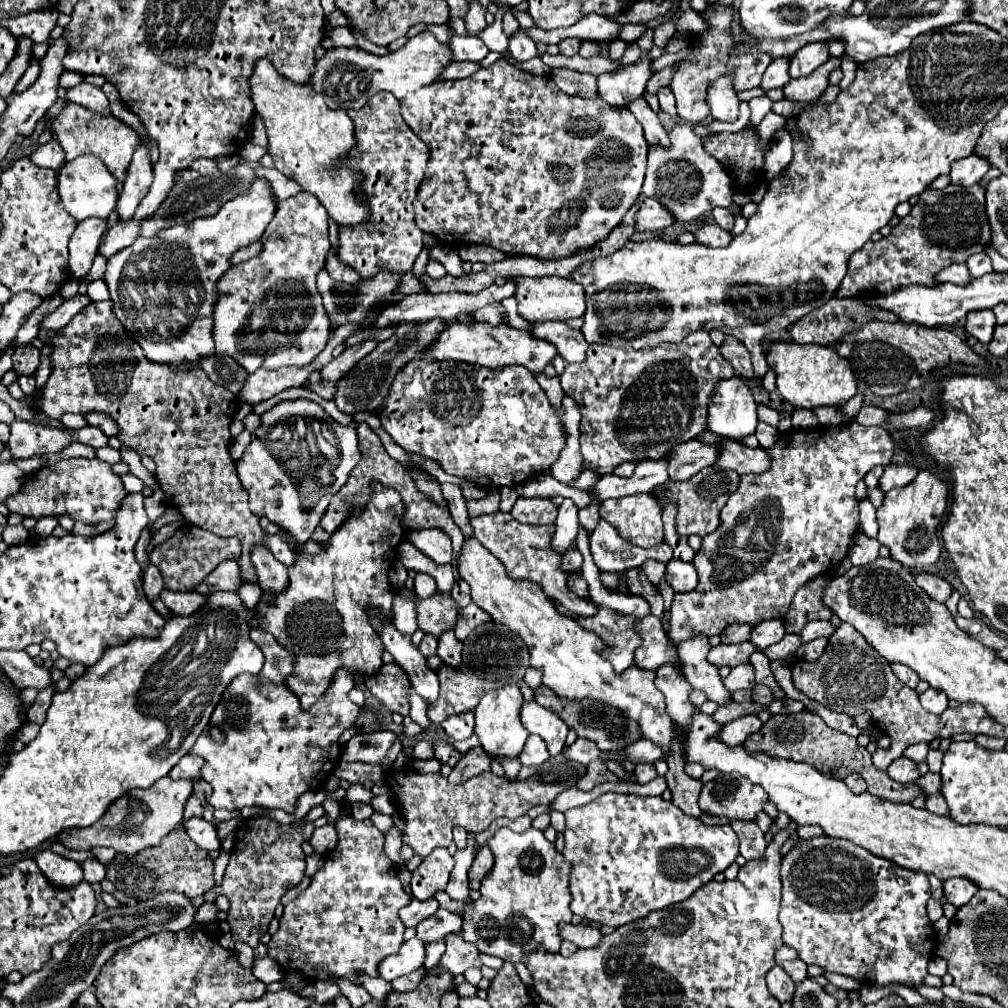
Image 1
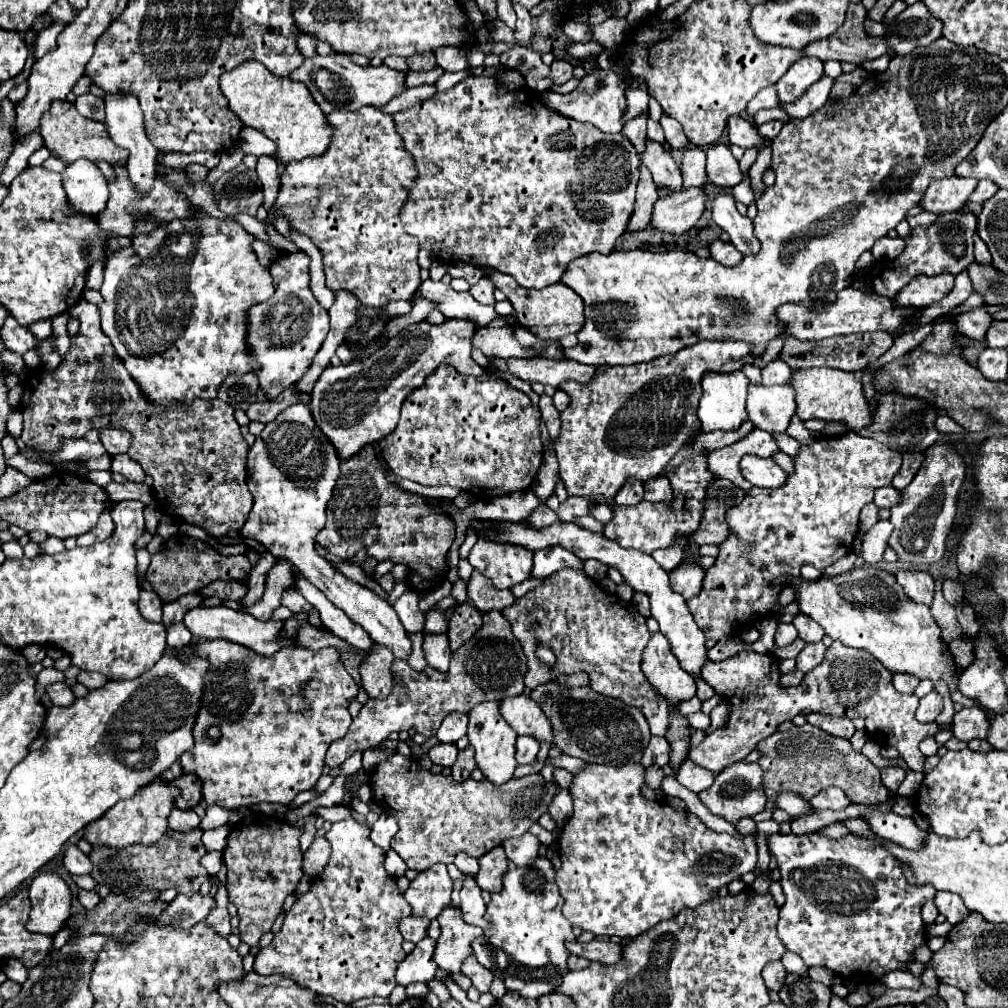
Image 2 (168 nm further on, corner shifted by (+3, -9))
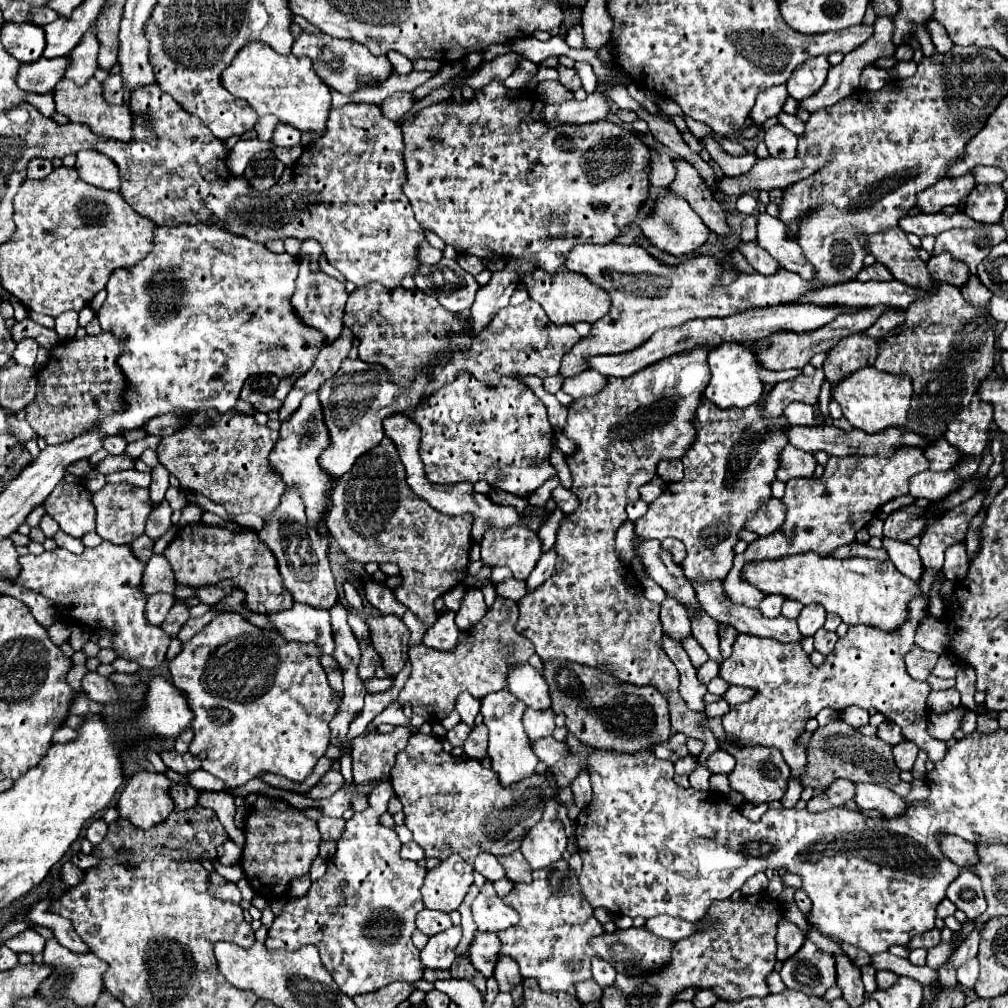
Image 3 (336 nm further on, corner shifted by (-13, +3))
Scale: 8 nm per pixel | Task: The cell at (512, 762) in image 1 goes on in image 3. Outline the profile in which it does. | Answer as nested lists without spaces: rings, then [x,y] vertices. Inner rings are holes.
[[[688,755],[688,757],[684,757],[684,759],[678,759],[678,761],[674,763],[674,767],[676,767],[676,773],[678,773],[678,775],[690,775],[690,773],[696,769],[696,759],[694,759],[692,755]]]

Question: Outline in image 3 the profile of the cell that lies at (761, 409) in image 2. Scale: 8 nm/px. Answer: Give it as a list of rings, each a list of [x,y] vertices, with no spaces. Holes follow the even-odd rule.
[[[790,403],[784,409],[784,415],[792,425],[816,425],[814,409],[806,403]]]

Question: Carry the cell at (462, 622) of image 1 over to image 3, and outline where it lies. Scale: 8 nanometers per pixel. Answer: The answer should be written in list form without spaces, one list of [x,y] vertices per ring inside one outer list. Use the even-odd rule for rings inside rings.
[[[468,589],[464,599],[462,599],[462,607],[456,613],[456,625],[460,629],[468,629],[474,623],[478,623],[484,615],[486,615],[486,603],[484,603],[482,591],[480,589]]]

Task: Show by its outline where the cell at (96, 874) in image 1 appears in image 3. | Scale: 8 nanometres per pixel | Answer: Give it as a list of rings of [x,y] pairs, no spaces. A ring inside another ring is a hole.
[[[96,819],[96,821],[90,823],[90,827],[88,827],[88,831],[86,831],[86,839],[88,839],[90,843],[98,845],[98,843],[104,839],[106,831],[108,831],[106,821],[104,821],[104,819]]]

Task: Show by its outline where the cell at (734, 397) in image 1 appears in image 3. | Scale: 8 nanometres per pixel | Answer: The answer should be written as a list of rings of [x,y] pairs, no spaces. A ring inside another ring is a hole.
[[[720,343],[716,349],[710,349],[708,365],[712,371],[712,379],[704,389],[704,397],[710,399],[720,409],[728,409],[728,407],[744,409],[762,397],[764,383],[780,383],[780,381],[794,379],[803,373],[799,368],[783,371],[760,369],[752,351],[742,343]]]

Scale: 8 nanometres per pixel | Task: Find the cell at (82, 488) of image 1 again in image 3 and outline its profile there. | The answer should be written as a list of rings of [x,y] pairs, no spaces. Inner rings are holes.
[[[60,481],[56,485],[56,489],[50,493],[50,497],[44,501],[44,509],[46,513],[58,521],[60,529],[76,539],[82,539],[88,531],[94,531],[96,523],[94,523],[94,517],[96,517],[96,509],[92,505],[92,493],[86,489],[86,485],[82,481],[78,483],[66,483],[66,481]]]

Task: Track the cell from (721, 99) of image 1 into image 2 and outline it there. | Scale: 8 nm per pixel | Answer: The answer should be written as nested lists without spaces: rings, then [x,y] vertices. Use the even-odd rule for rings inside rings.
[[[734,115],[732,119],[728,119],[728,137],[730,137],[730,143],[736,143],[744,149],[750,149],[754,145],[762,147],[762,137],[758,135],[758,131],[750,125],[750,121],[746,121],[744,117],[740,115]]]

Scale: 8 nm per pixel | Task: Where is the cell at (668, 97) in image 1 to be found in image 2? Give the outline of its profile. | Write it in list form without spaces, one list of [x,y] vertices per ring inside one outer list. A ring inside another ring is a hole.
[[[662,115],[660,125],[662,125],[662,129],[664,129],[666,141],[668,141],[672,147],[684,149],[684,147],[688,145],[688,137],[684,135],[684,131],[682,131],[680,123],[676,123],[676,119],[672,119],[670,115]]]

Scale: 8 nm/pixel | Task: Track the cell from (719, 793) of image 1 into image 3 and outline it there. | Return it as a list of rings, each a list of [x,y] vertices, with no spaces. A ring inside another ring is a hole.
[[[744,747],[744,749],[730,749],[730,753],[738,759],[734,771],[728,775],[730,777],[730,787],[736,789],[738,793],[744,795],[744,799],[752,805],[760,803],[770,803],[782,799],[786,787],[788,787],[788,777],[790,769],[782,757],[782,753],[774,747]]]

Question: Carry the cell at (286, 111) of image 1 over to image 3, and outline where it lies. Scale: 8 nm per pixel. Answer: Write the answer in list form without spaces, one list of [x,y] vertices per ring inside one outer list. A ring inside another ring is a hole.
[[[252,41],[246,43],[236,59],[222,71],[222,85],[238,99],[246,99],[250,107],[262,115],[276,115],[282,123],[294,125],[300,131],[322,133],[328,121],[330,91],[328,85],[316,75],[310,59],[296,55],[278,55],[272,47]]]

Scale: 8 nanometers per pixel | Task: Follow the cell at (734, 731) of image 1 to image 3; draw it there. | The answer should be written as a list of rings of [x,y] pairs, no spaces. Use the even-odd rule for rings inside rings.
[[[976,493],[972,499],[968,499],[966,503],[950,509],[944,513],[944,519],[940,519],[940,523],[932,523],[932,527],[928,527],[928,531],[922,531],[922,543],[918,547],[920,559],[924,563],[924,575],[918,581],[920,587],[920,595],[912,599],[912,603],[908,603],[908,623],[904,623],[904,627],[900,627],[900,631],[876,631],[876,627],[850,627],[848,633],[844,637],[838,639],[834,651],[826,657],[826,661],[820,667],[814,667],[808,659],[808,653],[802,651],[800,643],[780,643],[776,639],[764,639],[764,637],[754,637],[754,635],[744,635],[740,633],[736,637],[734,643],[734,651],[732,657],[726,659],[720,667],[720,677],[724,681],[728,681],[730,685],[746,685],[746,687],[754,687],[758,693],[754,695],[754,699],[750,699],[748,703],[742,705],[732,705],[730,711],[722,717],[722,725],[726,729],[726,733],[734,733],[736,737],[744,739],[742,743],[746,743],[746,747],[752,745],[770,745],[782,751],[786,763],[792,769],[790,775],[790,785],[784,793],[784,797],[780,799],[782,807],[794,807],[800,799],[802,793],[802,783],[800,783],[800,775],[804,775],[806,771],[806,747],[798,745],[796,739],[804,733],[806,729],[806,721],[816,717],[822,709],[830,707],[836,711],[844,711],[846,707],[862,707],[862,709],[870,709],[876,707],[886,719],[894,721],[900,729],[904,739],[916,743],[930,761],[936,763],[944,758],[947,751],[947,744],[934,737],[928,735],[926,731],[926,723],[928,723],[928,711],[926,711],[926,697],[930,693],[930,687],[926,681],[914,681],[904,665],[904,655],[910,651],[910,647],[914,645],[914,633],[924,617],[924,607],[928,607],[930,603],[930,589],[932,583],[938,579],[942,565],[944,565],[944,551],[948,547],[952,547],[952,543],[964,543],[968,527],[970,527],[970,519],[982,509],[982,503],[986,499],[986,493]]]

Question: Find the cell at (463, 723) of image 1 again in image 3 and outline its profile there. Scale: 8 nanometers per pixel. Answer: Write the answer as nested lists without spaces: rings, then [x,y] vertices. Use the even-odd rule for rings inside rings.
[[[466,691],[460,693],[460,699],[456,701],[456,711],[460,713],[460,717],[462,717],[462,721],[466,725],[474,727],[474,719],[476,719],[476,715],[480,711],[480,699],[468,695]]]

